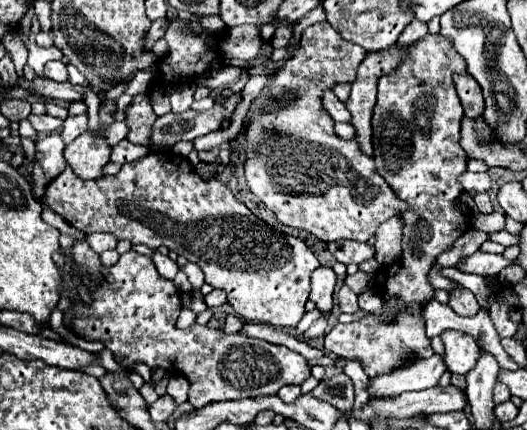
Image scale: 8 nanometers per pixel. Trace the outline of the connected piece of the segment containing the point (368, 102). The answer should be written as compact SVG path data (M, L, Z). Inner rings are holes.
M393 45L383 53L367 53L357 69L357 79L351 83L351 95L347 99L347 109L351 111L351 125L355 127L355 141L361 153L373 153L371 145L371 115L377 95L377 81L381 75L391 73L403 59L403 47Z

